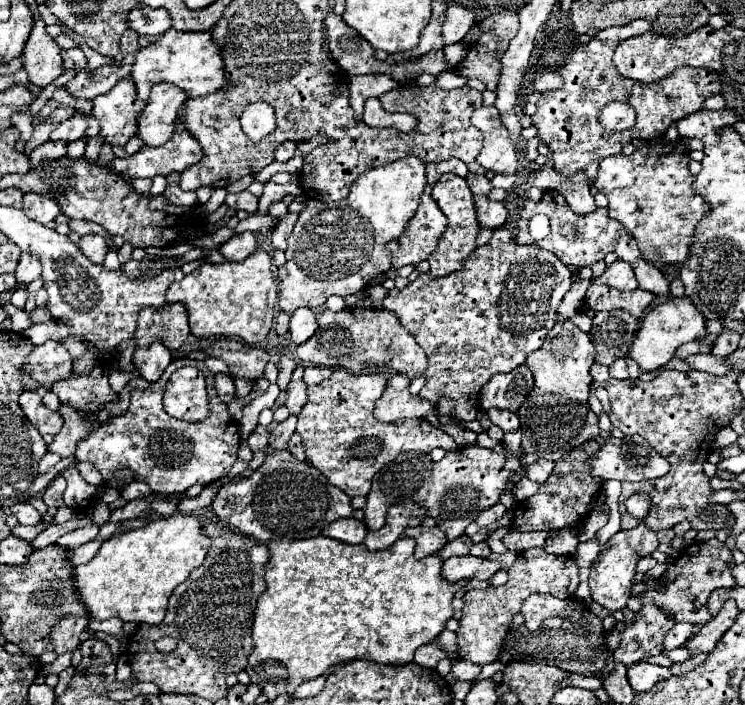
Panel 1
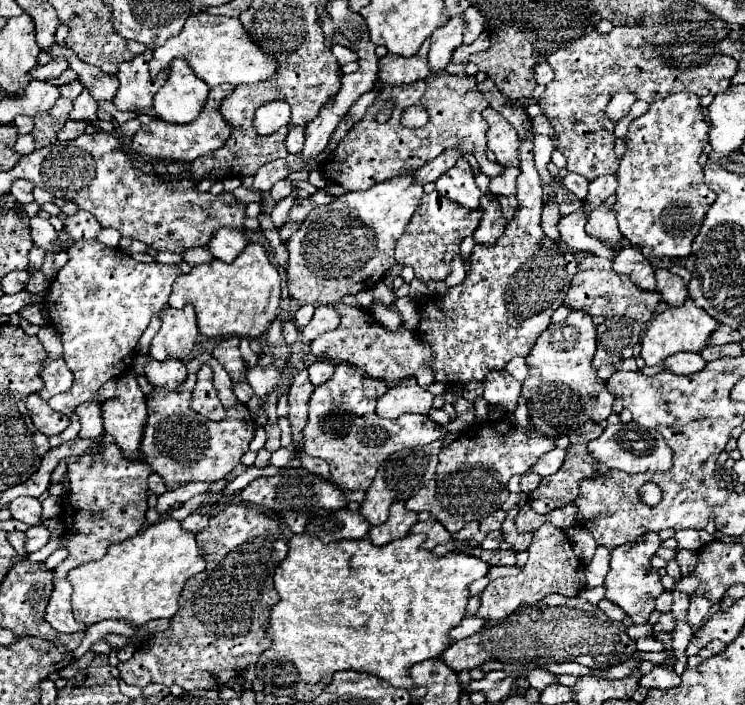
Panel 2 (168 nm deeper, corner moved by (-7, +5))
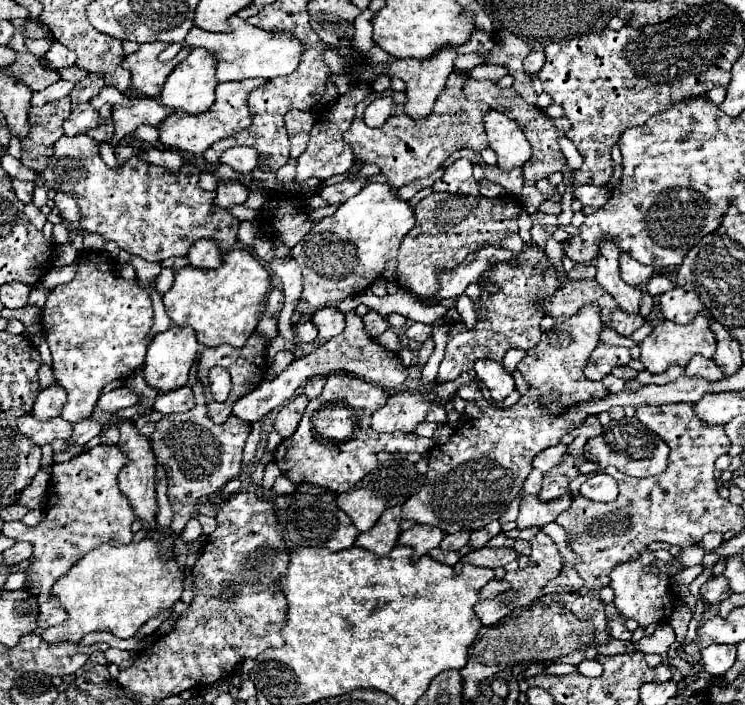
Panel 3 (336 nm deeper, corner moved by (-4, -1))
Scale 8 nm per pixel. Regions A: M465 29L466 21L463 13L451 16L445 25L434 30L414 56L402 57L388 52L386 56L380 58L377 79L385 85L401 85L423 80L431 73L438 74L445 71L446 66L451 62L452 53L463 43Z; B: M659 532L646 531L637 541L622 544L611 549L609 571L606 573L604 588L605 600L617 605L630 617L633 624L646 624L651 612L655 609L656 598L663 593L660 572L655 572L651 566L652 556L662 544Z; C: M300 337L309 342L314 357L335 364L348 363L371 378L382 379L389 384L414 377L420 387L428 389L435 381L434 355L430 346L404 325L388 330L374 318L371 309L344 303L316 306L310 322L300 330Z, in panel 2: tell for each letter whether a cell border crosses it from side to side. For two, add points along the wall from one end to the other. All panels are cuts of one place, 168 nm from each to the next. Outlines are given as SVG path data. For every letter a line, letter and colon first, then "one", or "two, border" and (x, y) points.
A: two, border (431, 37), (426, 59), (431, 72)
B: one
C: two, border (336, 306), (336, 311), (340, 317), (337, 325), (309, 342)

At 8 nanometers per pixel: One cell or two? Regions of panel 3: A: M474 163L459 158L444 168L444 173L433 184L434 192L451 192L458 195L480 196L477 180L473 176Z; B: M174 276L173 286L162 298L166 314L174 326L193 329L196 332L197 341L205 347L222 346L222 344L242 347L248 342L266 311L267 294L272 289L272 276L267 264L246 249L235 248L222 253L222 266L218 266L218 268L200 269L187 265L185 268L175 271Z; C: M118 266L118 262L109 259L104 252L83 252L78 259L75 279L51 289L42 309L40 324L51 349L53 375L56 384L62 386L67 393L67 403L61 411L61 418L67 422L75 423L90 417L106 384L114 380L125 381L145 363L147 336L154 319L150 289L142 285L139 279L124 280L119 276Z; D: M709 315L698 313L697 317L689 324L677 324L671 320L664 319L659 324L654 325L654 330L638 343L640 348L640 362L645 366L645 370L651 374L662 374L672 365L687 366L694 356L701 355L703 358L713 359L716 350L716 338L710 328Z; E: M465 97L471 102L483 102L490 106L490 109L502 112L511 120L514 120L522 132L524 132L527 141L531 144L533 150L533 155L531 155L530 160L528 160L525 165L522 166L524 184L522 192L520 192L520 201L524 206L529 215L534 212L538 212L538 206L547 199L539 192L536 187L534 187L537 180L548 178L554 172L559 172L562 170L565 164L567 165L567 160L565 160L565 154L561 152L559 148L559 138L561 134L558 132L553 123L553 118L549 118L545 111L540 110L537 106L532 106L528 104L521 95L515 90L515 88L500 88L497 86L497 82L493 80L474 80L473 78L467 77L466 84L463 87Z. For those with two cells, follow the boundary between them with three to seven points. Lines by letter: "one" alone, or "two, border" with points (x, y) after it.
A: one
B: one
C: one
D: one
E: one

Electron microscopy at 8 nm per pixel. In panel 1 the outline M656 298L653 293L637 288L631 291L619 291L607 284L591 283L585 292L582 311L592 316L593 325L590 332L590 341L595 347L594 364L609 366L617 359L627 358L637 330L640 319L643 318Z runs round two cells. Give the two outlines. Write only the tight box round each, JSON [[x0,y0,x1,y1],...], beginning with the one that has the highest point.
[[582,283,656,320],[590,310,640,366]]

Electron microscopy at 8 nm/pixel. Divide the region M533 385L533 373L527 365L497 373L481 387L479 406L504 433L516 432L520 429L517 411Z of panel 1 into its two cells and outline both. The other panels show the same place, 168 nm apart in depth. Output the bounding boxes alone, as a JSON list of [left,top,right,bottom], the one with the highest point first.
[[479,365,533,412],[485,407,520,433]]

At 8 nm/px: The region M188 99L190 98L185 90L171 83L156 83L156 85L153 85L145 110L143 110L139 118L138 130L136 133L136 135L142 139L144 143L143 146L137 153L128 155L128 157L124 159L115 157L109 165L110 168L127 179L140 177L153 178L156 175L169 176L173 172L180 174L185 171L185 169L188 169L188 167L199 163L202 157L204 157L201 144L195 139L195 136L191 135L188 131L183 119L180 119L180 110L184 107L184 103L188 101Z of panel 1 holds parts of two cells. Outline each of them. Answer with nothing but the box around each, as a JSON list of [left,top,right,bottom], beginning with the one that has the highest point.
[[136,83,188,147],[109,119,204,179]]

